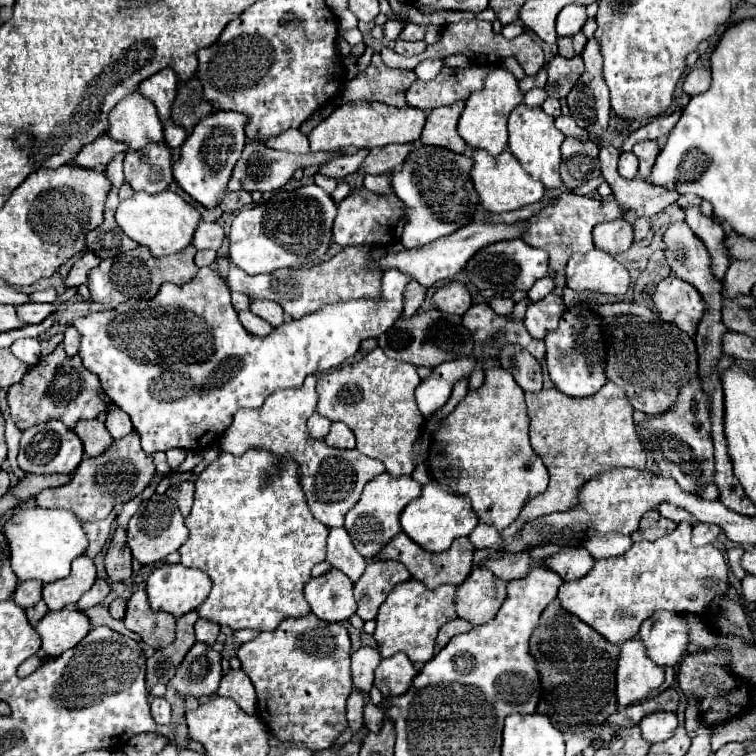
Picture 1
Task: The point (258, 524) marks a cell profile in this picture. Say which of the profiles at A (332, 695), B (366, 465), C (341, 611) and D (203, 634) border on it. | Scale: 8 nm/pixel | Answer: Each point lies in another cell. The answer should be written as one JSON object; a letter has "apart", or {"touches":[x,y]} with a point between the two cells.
{"A":{"touches":[283,621]},"B":{"touches":[298,476]},"C":{"touches":[305,597]},"D":{"touches":[210,621]}}

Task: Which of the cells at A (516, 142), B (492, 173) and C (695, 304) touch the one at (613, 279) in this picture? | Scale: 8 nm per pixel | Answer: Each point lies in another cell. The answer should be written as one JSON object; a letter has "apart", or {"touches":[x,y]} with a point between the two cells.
{"A":"apart","B":"apart","C":"apart"}

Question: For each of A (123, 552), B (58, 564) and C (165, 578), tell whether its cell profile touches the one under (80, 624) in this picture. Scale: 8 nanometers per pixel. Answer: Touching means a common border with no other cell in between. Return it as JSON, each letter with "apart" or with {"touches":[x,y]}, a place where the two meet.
{"A":"apart","B":"apart","C":"apart"}

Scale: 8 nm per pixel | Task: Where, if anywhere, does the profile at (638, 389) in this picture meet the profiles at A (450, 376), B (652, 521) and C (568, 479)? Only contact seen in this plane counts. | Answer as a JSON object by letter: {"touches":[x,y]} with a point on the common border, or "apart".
{"A":"apart","B":"apart","C":{"touches":[624,392]}}

